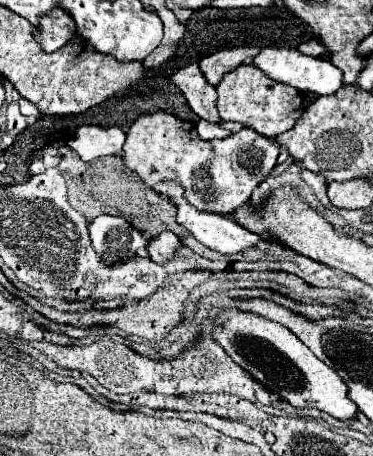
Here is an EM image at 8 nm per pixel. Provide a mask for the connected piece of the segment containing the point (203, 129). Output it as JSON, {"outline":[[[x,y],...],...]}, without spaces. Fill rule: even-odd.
{"outline":[[[198,121],[198,135],[206,141],[210,139],[222,139],[222,137],[230,137],[230,129],[226,129],[220,123],[208,123],[208,121]]]}

